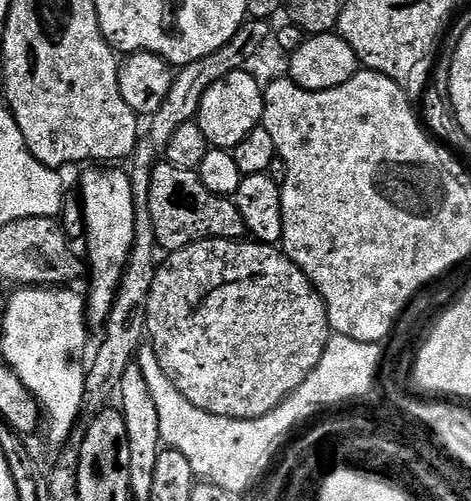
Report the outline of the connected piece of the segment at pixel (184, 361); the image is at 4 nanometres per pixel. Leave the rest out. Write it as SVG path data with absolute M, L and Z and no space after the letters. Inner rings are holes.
M241 241L230 251L225 251L222 255L209 255L202 263L181 263L177 267L177 271L181 275L197 275L194 279L184 279L181 275L168 275L165 269L158 270L155 277L154 287L150 293L150 303L147 305L148 334L157 343L155 350L159 365L162 366L163 373L174 383L175 389L179 391L193 406L197 406L200 410L209 414L217 415L219 418L231 419L257 419L271 413L279 406L290 394L297 391L303 385L306 377L316 369L320 359L323 357L325 347L331 338L331 328L329 326L329 318L327 317L327 308L325 302L321 299L313 283L306 275L294 265L292 259L280 250L274 249L269 245L262 245L256 241ZM185 335L189 335L189 339L193 339L193 343L201 343L201 347L193 347L193 351L185 351L185 347L177 347L177 343L181 343L181 339L185 339Z

